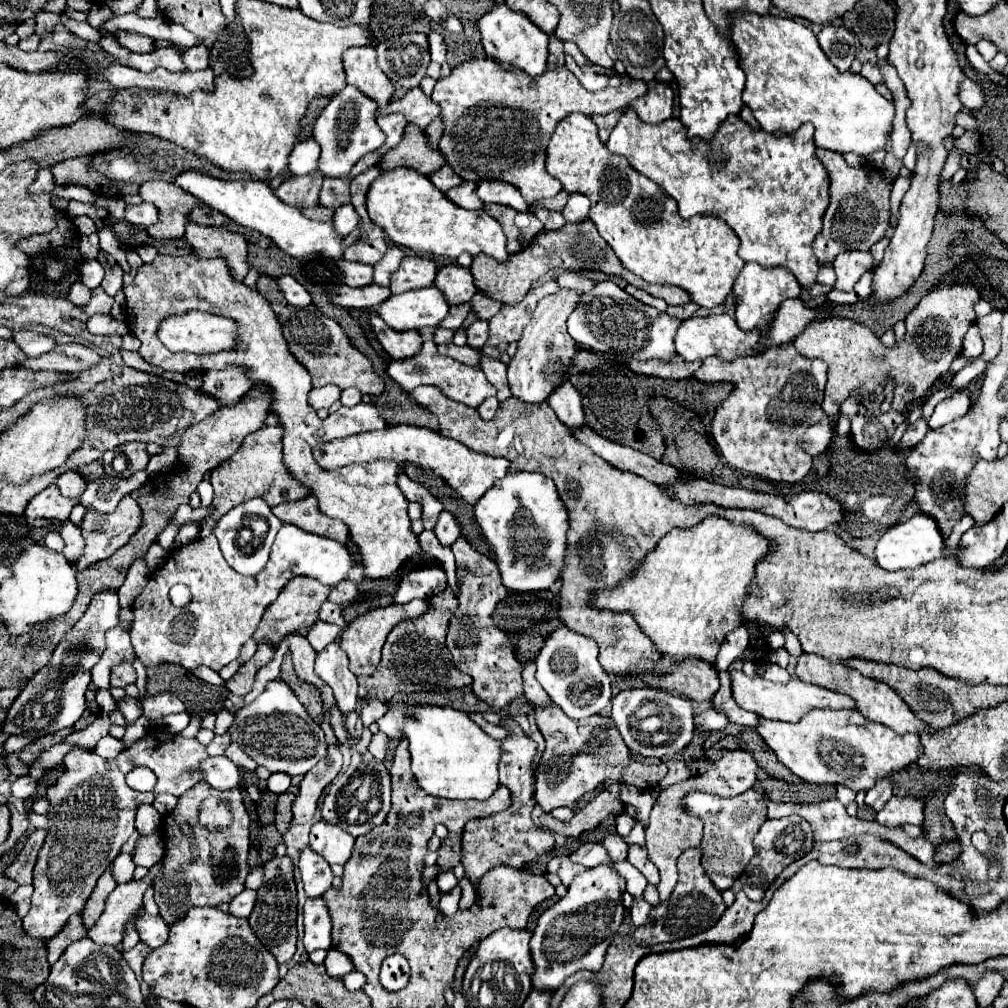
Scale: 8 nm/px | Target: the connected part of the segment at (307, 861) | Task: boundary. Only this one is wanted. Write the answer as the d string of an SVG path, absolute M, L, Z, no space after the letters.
M306 847L302 851L298 867L302 873L304 891L306 891L308 899L318 899L324 895L324 891L328 891L332 887L330 865L320 855L316 855L310 847Z

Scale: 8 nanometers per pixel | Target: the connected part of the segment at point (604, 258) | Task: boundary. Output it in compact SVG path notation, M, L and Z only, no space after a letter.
M584 219L580 223L566 223L562 229L556 229L556 231L540 231L540 235L536 235L536 239L528 245L528 249L518 251L516 255L510 255L508 263L496 263L496 259L488 259L488 255L476 255L472 261L472 267L470 267L476 287L500 303L522 301L524 295L528 293L528 289L532 287L532 283L538 281L550 269L602 271L606 275L616 275L616 277L626 279L630 285L636 285L636 287L648 291L650 295L664 299L668 305L684 305L684 303L692 301L688 297L688 293L680 287L646 283L638 275L628 271L620 263L620 259L616 257L612 247L608 247L608 243L600 237L600 233L596 231L596 225L590 219Z

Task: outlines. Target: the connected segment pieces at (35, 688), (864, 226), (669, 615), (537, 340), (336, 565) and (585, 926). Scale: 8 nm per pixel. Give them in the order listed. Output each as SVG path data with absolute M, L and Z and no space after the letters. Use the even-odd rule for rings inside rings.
M104 589L92 597L90 607L82 615L82 619L72 627L72 631L64 635L64 641L56 647L50 663L44 669L40 669L14 699L2 727L6 735L38 739L42 735L72 727L82 717L86 709L84 695L90 685L90 669L104 651L104 633L118 625L118 615L120 603L116 591Z
M818 149L816 157L822 161L830 175L830 205L824 213L822 219L822 231L816 235L812 249L814 255L822 267L822 275L818 275L818 281L822 285L832 285L834 283L834 271L832 271L832 261L836 255L844 251L870 251L870 247L880 241L886 233L888 227L888 217L890 217L890 183L882 179L882 175L874 175L876 169L872 167L872 177L870 177L870 167L850 167L840 153L832 153L826 149Z
M704 517L704 521L700 521L696 527L674 529L664 535L658 541L656 549L644 557L644 561L630 573L628 579L624 579L624 583L610 587L608 591L592 593L590 603L604 611L630 613L632 617L636 617L636 623L640 625L644 635L648 635L648 639L652 639L652 643L660 651L660 657L670 659L672 663L700 659L714 665L726 633L742 625L748 627L740 611L744 607L744 599L748 599L756 563L760 563L760 559L764 559L768 551L772 551L770 539L760 535L754 527L734 525L724 517Z
M560 289L558 293L540 299L532 315L532 321L524 327L524 333L518 341L518 351L508 363L508 381L510 381L512 393L524 403L546 401L548 395L562 383L568 371L568 365L578 349L578 345L566 331L566 319L574 311L578 301L580 301L580 293Z
M282 523L272 545L266 567L252 577L236 573L218 547L218 539L208 535L190 545L172 549L160 569L156 569L144 591L132 603L132 645L146 667L158 663L180 663L194 671L206 665L214 671L224 669L240 655L242 645L254 635L264 609L278 597L280 589L296 575L308 575L324 585L336 585L348 577L358 565L346 545L308 533L292 523ZM184 583L190 587L192 601L184 607L174 607L168 599L172 585Z
M598 865L578 873L568 887L568 893L548 907L540 917L530 939L532 953L532 987L540 991L558 989L566 977L580 969L598 971L604 961L604 953L612 943L616 929L624 917L622 893L626 881L616 875L608 865Z

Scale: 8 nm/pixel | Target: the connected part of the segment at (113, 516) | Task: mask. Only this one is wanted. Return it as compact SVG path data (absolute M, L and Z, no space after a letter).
M124 497L120 503L118 503L118 511L112 511L112 513L98 513L94 509L86 509L86 515L80 523L82 527L82 537L86 541L86 547L80 555L80 559L74 563L76 571L82 571L102 559L108 559L118 547L126 545L128 539L136 533L136 529L140 527L140 507L138 503L132 499L132 497Z

